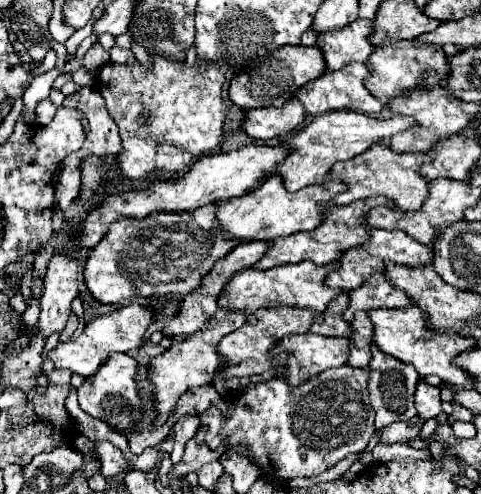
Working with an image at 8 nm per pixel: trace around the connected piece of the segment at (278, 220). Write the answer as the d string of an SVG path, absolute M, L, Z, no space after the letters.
M272 175L242 197L216 201L216 219L220 221L220 229L224 229L222 239L274 241L298 231L312 231L312 227L320 223L320 215L326 211L326 207L318 207L318 203L326 203L344 189L344 183L326 181L322 185L308 185L296 193L290 193L286 191L282 179L278 175Z

